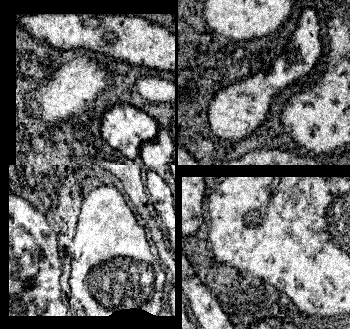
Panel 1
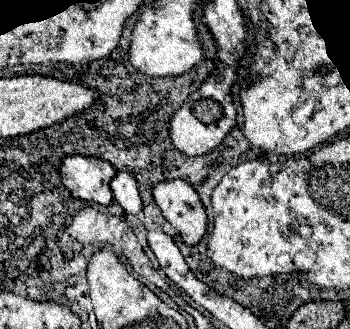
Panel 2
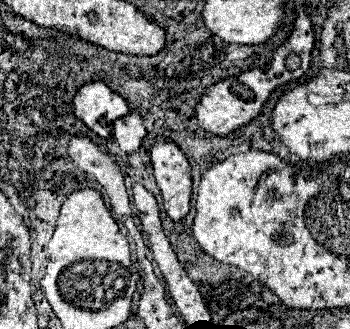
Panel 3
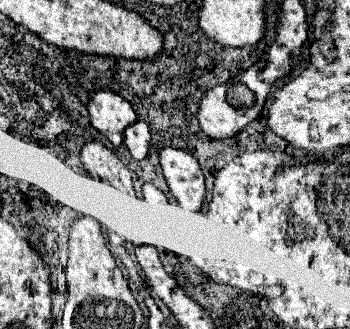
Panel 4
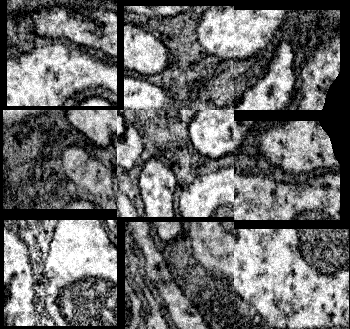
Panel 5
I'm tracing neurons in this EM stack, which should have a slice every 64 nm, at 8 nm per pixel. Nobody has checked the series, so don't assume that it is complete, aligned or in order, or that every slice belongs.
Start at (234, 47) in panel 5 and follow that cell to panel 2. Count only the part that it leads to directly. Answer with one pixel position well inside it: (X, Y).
(166, 43)

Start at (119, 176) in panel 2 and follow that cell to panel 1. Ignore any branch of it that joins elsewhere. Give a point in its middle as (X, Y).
(157, 153)

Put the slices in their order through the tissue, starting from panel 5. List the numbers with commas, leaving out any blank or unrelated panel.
5, 1, 3, 4, 2

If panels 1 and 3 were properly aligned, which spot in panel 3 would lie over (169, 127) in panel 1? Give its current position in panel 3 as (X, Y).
(145, 111)

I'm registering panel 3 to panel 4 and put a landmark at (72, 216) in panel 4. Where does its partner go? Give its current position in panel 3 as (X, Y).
(67, 182)

